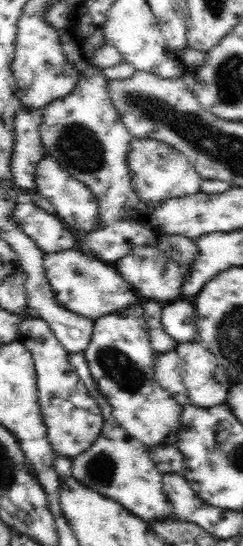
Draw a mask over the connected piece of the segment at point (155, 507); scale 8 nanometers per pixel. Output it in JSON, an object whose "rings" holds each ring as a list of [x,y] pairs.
{"rings":[[[70,353],[68,355],[70,364],[84,382],[89,394],[97,401],[102,410],[104,423],[96,441],[86,452],[80,453],[72,460],[72,476],[84,486],[92,488],[96,492],[110,499],[116,500],[124,508],[130,510],[134,515],[141,517],[144,521],[158,521],[158,519],[174,520],[172,504],[162,487],[161,474],[150,457],[149,447],[141,443],[139,439],[132,438],[123,427],[116,422],[112,415],[111,406],[105,397],[98,391],[98,386],[92,378],[88,362],[82,353]]]}

